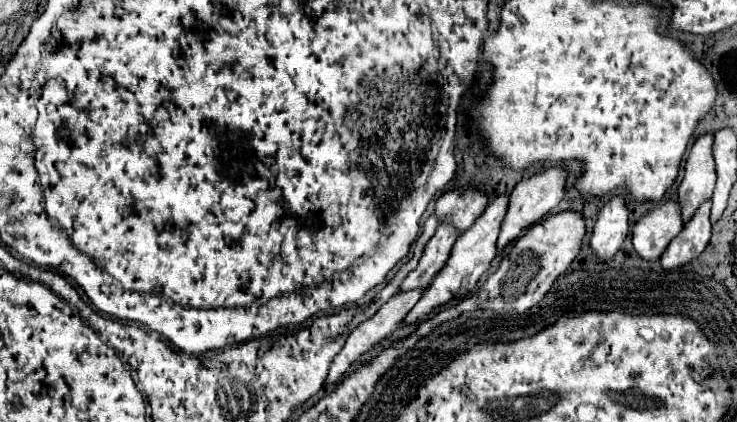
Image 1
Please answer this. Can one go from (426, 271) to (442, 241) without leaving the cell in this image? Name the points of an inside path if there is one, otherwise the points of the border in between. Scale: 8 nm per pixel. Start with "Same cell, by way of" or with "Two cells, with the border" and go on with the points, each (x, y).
Same cell, by way of (438, 262)

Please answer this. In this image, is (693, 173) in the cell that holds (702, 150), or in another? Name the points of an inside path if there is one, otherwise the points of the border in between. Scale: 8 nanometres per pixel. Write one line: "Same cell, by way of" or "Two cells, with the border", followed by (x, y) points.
Same cell, by way of (696, 162)

